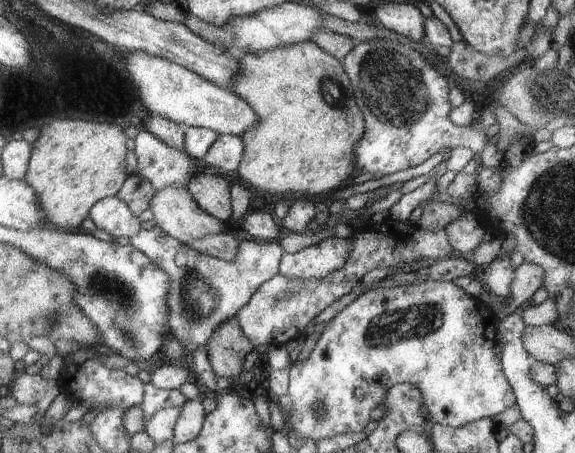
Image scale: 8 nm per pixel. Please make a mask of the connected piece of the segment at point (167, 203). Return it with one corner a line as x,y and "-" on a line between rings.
169,186
156,192
152,212
154,222
162,230
185,244
202,237
226,233
227,226
225,223
201,208
186,188

